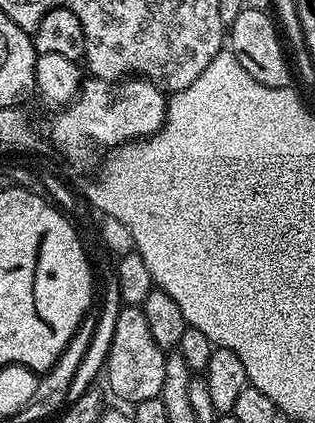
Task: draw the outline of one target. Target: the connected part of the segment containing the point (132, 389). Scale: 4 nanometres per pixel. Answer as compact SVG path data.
M124 306L119 310L112 324L112 341L108 344L107 391L112 391L120 400L129 400L129 405L134 406L146 398L160 395L162 378L166 378L166 352L150 335L150 322L146 322L143 307Z

